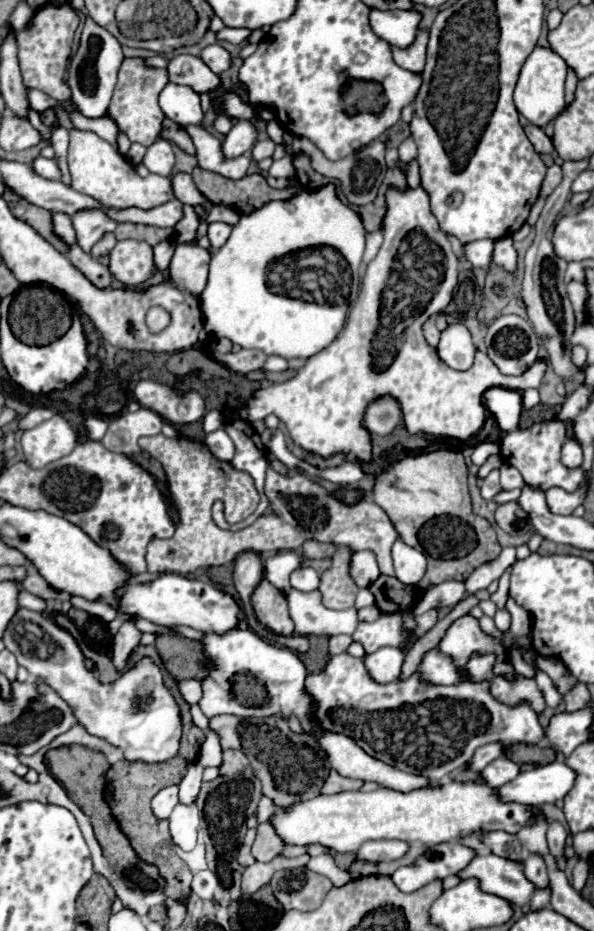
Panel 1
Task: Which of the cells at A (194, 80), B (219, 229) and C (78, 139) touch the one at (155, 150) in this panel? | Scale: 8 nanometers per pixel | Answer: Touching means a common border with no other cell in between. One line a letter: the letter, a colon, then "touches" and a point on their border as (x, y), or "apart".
A: apart
B: apart
C: touches (160, 174)

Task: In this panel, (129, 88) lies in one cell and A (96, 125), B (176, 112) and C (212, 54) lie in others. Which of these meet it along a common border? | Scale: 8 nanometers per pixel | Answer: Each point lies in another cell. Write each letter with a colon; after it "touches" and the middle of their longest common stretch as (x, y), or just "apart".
A: touches (115, 122)
B: touches (158, 100)
C: apart

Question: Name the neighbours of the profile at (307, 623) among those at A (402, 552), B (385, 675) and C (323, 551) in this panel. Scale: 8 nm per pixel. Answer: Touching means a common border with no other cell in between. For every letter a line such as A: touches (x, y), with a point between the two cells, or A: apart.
A: apart
B: apart
C: apart

